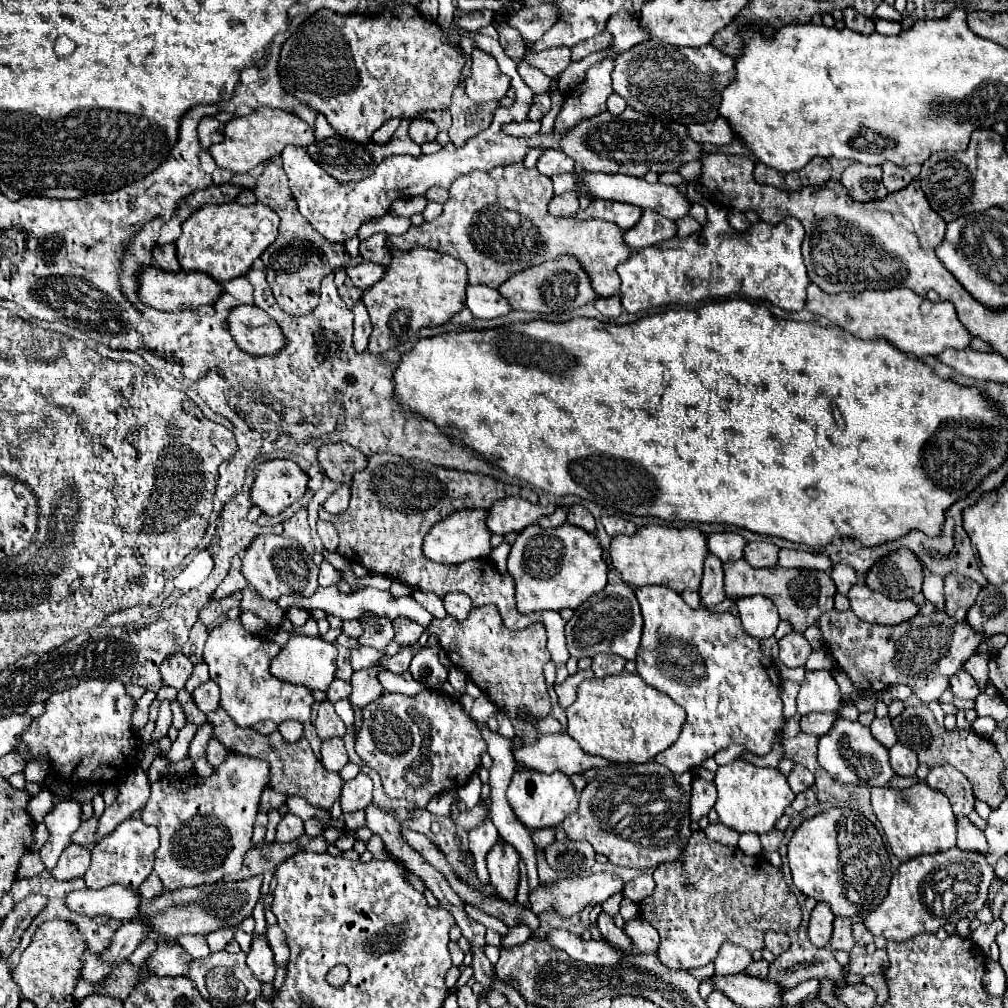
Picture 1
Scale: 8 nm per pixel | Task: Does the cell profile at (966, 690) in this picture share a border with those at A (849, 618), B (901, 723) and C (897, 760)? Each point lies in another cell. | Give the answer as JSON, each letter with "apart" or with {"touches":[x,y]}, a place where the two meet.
{"A":{"touches":[950,676]},"B":"apart","C":"apart"}

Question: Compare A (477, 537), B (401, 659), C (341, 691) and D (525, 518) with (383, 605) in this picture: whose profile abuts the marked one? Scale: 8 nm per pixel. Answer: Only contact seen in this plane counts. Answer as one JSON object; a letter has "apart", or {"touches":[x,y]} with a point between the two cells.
{"A":"apart","B":"apart","C":"apart","D":"apart"}

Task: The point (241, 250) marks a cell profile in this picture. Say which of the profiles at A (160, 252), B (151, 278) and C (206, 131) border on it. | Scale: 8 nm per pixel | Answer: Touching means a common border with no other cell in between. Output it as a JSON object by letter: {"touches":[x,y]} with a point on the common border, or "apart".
{"A":{"touches":[176,256]},"B":{"touches":[203,272]},"C":"apart"}

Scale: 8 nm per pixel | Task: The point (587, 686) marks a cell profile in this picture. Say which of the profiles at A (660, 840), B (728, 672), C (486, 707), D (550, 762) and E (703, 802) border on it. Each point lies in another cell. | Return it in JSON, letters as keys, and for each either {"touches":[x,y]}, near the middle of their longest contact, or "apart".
{"A":{"touches":[632,763]},"B":{"touches":[670,698]},"C":"apart","D":{"touches":[587,752]},"E":"apart"}

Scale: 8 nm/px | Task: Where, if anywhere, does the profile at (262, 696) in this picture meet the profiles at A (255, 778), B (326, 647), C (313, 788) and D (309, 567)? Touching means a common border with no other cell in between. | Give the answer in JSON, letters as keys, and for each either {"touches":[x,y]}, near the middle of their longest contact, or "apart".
{"A":"apart","B":{"touches":[280,679]},"C":{"touches":[234,719]},"D":"apart"}

